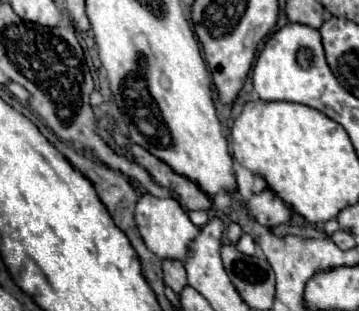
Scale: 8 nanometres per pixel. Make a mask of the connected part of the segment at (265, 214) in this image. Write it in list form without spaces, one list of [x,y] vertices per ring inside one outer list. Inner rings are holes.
[[[264,190],[256,196],[252,196],[246,202],[246,206],[248,206],[250,214],[256,218],[256,222],[262,226],[268,226],[268,228],[288,222],[290,214],[292,214],[292,210],[272,190]]]

